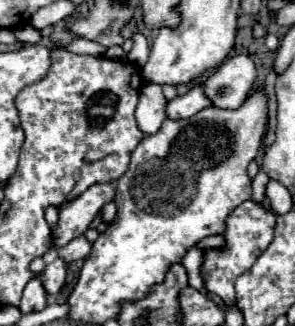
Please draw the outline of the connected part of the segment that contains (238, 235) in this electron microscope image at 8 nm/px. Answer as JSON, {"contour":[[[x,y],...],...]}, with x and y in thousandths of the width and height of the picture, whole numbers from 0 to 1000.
{"contour":[[[841,610],[827,617],[827,629],[807,629],[800,641],[786,641],[759,702],[759,739],[766,739],[759,758],[692,764],[685,856],[698,887],[739,911],[780,911],[780,929],[793,929],[800,850],[814,850],[814,837],[834,837],[868,807],[875,782],[895,776],[895,764],[908,764],[929,727],[929,702],[936,702],[936,653],[895,635],[895,623]]]}

